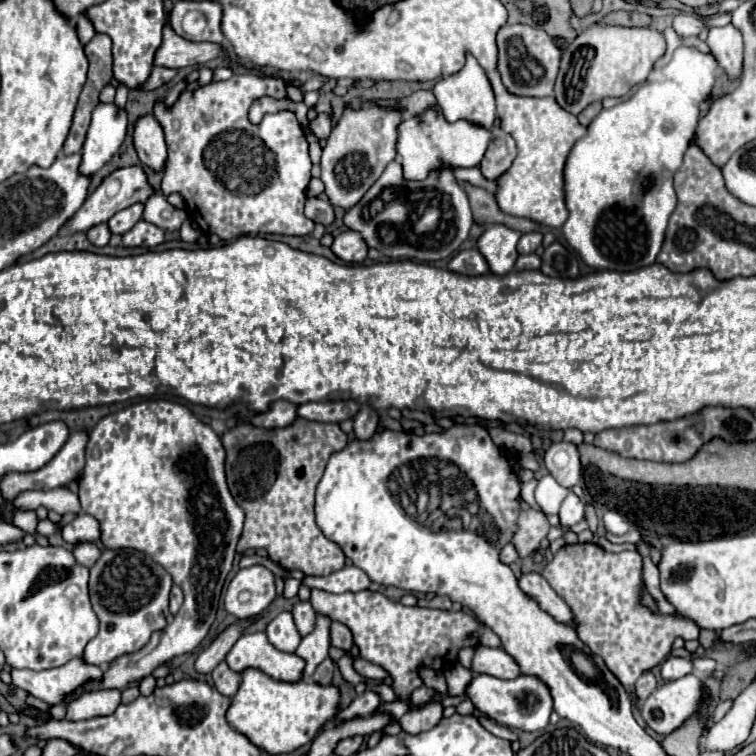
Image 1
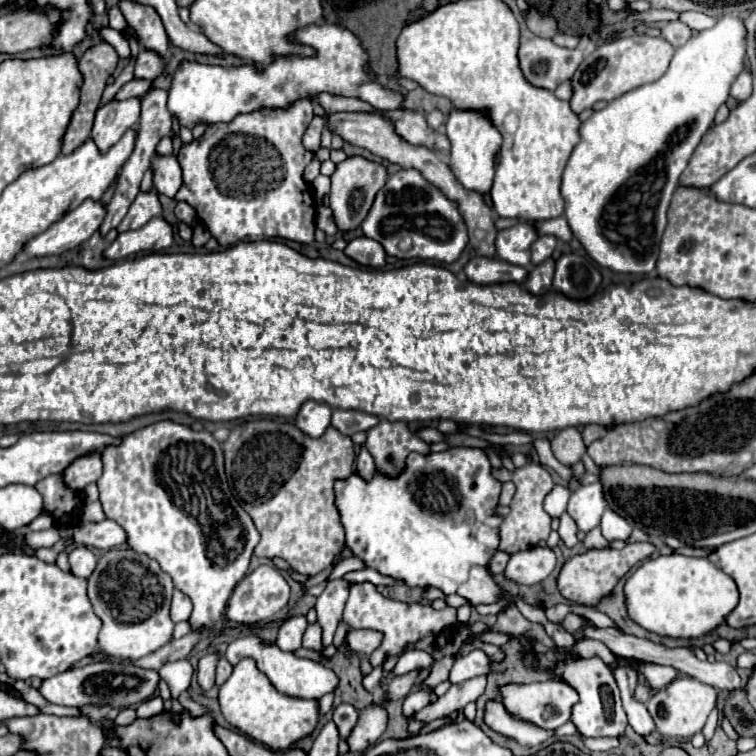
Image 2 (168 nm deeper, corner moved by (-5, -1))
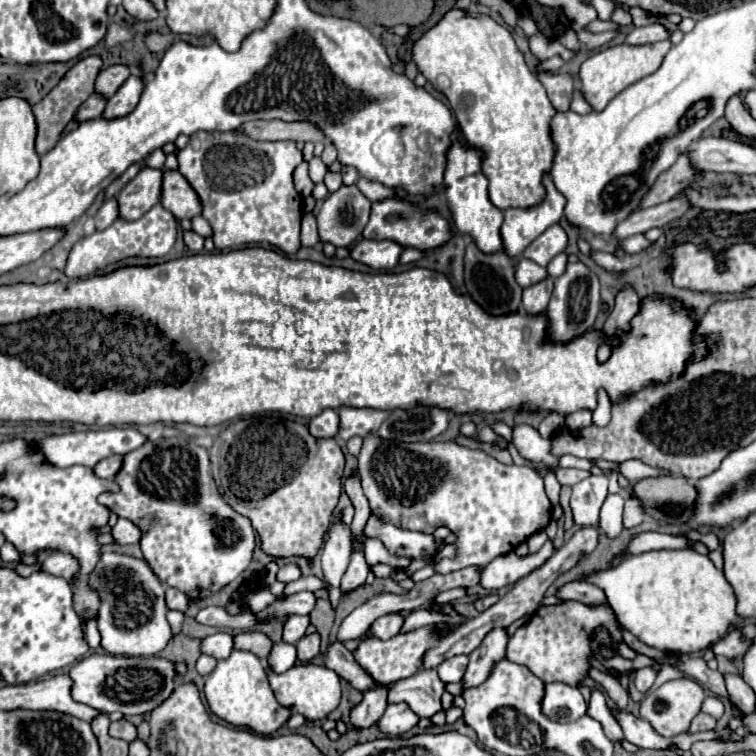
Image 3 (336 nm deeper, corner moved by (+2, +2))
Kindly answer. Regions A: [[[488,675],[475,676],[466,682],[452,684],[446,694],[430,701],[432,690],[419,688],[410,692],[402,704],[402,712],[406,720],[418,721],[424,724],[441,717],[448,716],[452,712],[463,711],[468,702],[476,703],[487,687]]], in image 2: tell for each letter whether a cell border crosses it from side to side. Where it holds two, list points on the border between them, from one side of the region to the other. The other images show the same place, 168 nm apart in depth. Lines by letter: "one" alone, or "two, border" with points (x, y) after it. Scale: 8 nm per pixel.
A: two, border (429, 700), (417, 712), (414, 712), (406, 719)

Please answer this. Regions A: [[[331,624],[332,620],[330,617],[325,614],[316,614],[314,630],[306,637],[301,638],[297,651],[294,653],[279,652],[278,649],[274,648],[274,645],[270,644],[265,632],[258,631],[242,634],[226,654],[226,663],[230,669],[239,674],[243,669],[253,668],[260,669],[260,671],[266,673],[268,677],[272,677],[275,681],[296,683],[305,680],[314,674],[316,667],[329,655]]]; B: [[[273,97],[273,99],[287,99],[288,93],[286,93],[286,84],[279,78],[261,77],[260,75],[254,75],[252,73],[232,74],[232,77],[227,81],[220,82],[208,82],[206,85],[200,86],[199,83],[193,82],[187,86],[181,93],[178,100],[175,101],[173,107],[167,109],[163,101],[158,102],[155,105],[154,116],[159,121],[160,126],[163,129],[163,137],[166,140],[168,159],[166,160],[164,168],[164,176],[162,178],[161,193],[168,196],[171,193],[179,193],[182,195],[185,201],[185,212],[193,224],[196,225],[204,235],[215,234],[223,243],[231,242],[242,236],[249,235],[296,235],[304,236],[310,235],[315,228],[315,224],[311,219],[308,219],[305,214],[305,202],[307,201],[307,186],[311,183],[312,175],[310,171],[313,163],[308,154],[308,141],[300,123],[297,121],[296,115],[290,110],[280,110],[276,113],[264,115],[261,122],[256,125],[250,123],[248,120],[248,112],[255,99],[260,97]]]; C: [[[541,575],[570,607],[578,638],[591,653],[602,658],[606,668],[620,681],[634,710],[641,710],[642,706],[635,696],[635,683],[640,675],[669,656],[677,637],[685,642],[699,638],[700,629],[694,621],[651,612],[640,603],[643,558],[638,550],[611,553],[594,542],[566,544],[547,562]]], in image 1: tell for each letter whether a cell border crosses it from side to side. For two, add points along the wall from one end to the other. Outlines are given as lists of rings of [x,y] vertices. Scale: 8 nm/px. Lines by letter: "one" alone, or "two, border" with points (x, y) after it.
A: two, border (294, 652), (305, 662), (302, 672), (307, 677)
B: one
C: one

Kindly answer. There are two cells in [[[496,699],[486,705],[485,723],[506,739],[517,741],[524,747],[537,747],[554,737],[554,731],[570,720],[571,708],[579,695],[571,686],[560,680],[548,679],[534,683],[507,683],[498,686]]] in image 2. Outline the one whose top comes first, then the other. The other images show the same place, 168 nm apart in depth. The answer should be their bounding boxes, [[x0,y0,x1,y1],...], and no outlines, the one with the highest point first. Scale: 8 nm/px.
[[496,679,579,731],[484,699,554,747]]

